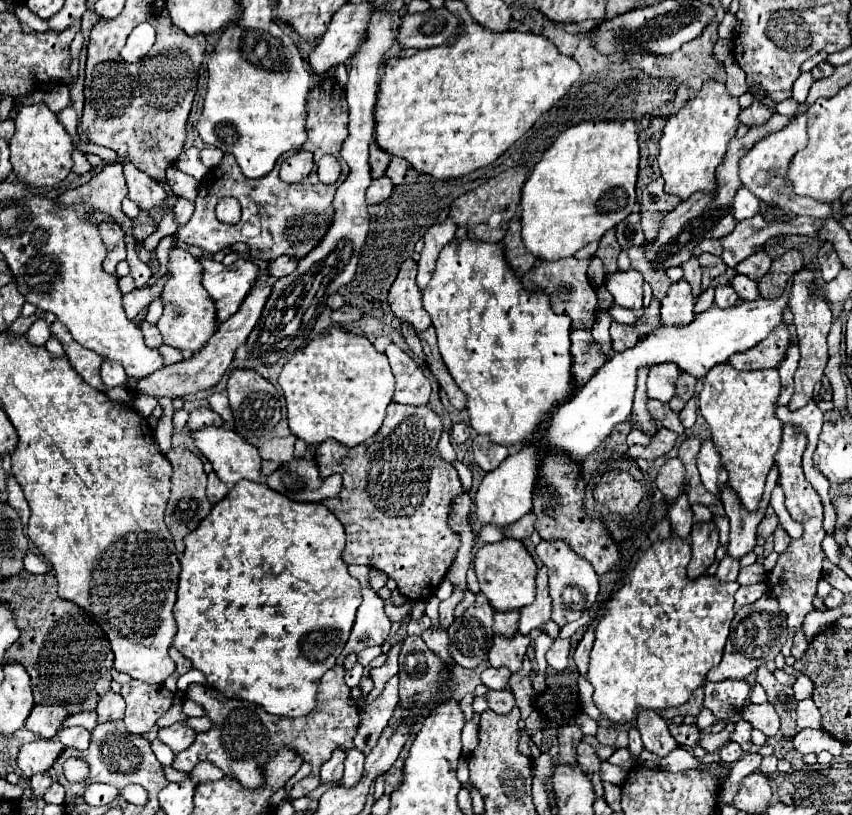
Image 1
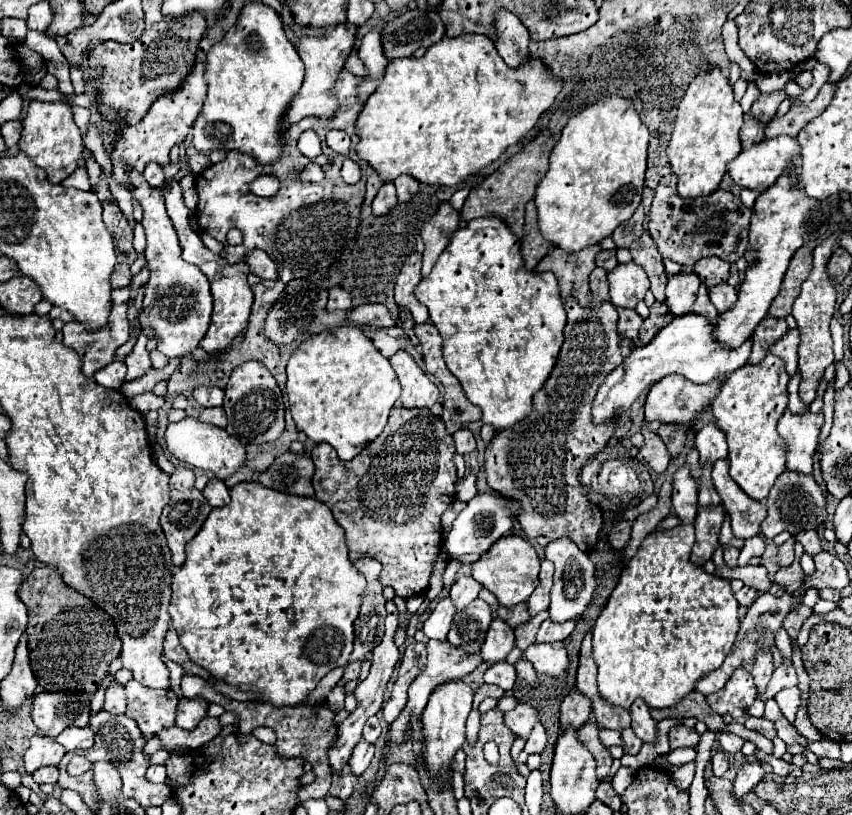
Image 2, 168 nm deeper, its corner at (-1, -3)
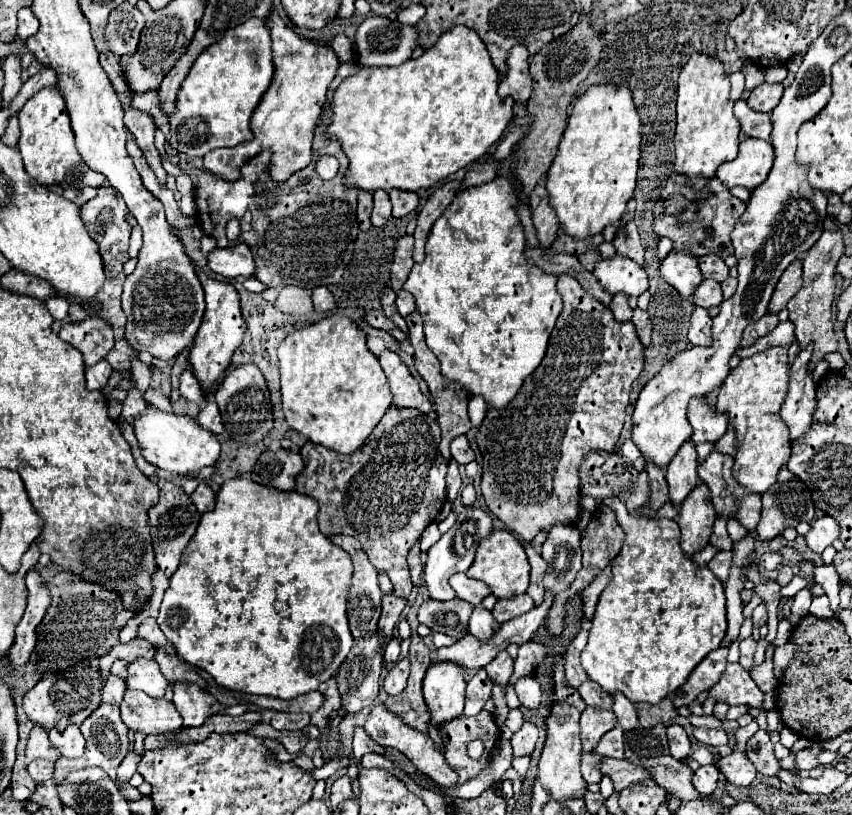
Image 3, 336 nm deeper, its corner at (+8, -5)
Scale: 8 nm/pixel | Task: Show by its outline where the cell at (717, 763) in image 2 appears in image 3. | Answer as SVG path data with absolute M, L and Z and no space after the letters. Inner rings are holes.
M703 765L695 771L693 785L701 795L711 795L717 787L717 777L719 777L719 771L715 765Z

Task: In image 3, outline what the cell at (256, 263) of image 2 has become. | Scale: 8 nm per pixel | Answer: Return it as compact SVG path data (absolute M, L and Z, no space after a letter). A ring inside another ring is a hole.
M245 243L213 249L207 257L207 265L213 273L219 273L227 279L247 279L255 275L255 261Z

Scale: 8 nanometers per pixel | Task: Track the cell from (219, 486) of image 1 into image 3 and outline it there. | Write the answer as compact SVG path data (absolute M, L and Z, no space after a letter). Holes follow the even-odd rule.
M199 483L199 487L195 489L195 493L191 495L191 501L195 503L195 507L205 513L205 511L211 511L215 507L215 493L213 489L207 485L207 483Z

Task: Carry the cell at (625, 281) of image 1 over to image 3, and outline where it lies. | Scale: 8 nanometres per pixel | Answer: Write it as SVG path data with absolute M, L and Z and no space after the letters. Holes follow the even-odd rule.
M615 255L613 259L599 259L593 273L601 287L611 295L625 293L629 297L639 297L647 289L647 273L643 267L621 255Z

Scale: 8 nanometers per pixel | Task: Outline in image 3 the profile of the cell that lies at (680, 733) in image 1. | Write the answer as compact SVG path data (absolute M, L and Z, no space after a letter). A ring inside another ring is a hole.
M669 725L667 727L667 739L669 739L669 753L675 759L685 759L691 753L691 743L681 725Z

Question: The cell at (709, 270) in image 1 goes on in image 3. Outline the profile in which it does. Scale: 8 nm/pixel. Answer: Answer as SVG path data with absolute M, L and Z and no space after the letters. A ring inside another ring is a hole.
M705 255L699 259L699 269L703 273L703 279L713 279L713 281L725 281L729 277L729 267L725 261L717 255Z

